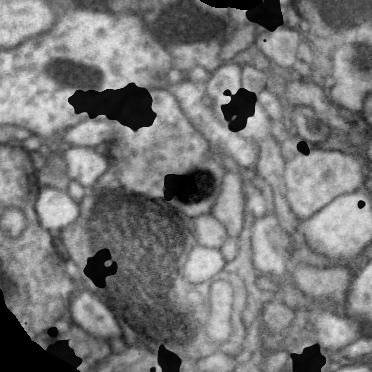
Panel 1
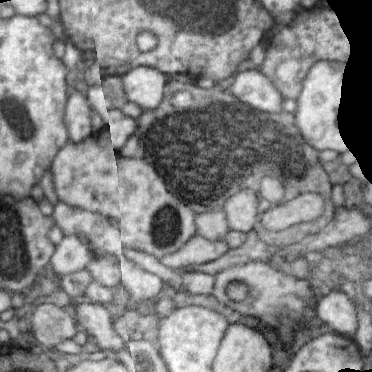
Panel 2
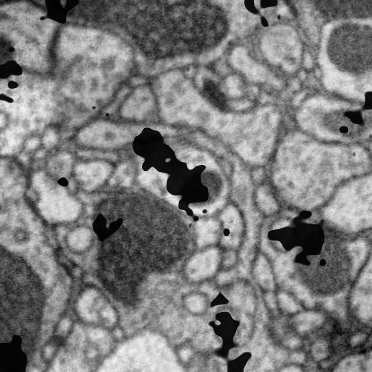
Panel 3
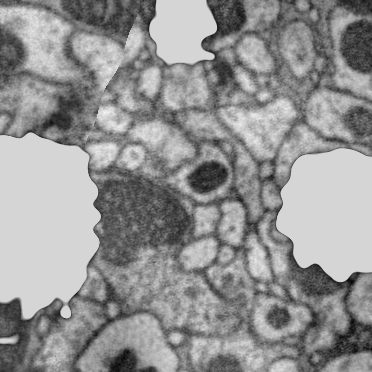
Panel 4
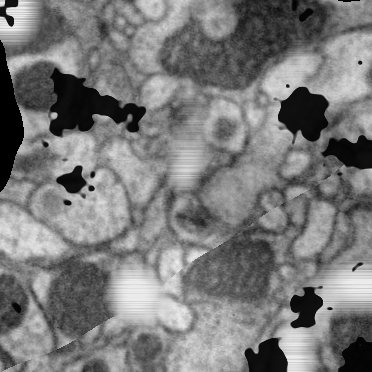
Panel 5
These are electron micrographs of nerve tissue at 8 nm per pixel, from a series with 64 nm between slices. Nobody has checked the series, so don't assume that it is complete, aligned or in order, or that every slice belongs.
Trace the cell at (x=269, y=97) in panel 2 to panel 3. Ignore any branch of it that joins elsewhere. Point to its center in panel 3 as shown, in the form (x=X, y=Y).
(x=91, y=307)

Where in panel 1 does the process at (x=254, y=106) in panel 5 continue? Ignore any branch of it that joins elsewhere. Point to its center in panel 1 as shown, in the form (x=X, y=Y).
(x=157, y=154)

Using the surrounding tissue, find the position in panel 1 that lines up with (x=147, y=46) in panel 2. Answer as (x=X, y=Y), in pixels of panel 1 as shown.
(x=18, y=221)

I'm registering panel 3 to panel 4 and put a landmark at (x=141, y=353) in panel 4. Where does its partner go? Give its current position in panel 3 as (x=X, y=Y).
(x=149, y=368)

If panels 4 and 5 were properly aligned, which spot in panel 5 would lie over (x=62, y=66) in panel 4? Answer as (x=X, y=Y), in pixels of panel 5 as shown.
(x=336, y=87)

